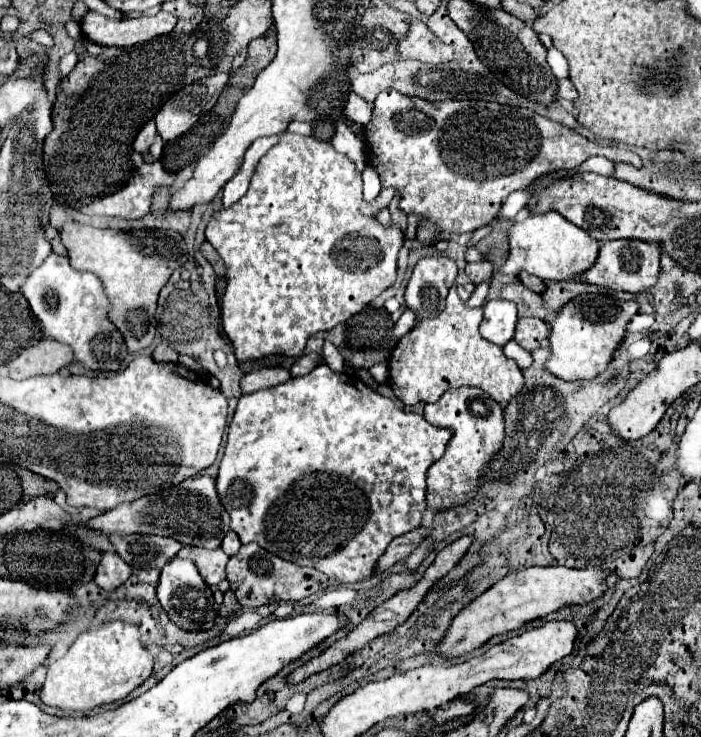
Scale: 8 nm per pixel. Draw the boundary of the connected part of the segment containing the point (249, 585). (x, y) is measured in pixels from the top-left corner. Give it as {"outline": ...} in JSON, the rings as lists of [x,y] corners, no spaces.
{"outline":[[[254,542],[242,546],[238,550],[238,554],[234,554],[228,560],[226,580],[230,582],[230,590],[236,594],[238,602],[244,608],[258,608],[262,604],[270,604],[276,600],[296,602],[296,600],[302,600],[316,592],[322,592],[328,586],[328,578],[324,572],[318,572],[316,568],[304,568],[294,562],[286,562],[286,560],[266,552],[264,548],[260,548]]]}

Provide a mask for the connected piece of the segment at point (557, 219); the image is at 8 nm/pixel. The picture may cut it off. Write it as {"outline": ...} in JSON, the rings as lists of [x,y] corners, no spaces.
{"outline":[[[558,212],[528,216],[526,220],[516,222],[510,228],[510,254],[506,264],[500,268],[500,272],[518,274],[524,270],[532,276],[542,278],[544,282],[572,280],[596,264],[598,250],[600,250],[598,240],[594,240],[582,228],[568,222]]]}

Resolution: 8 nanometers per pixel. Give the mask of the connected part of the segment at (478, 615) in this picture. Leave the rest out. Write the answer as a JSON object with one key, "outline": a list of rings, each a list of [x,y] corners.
{"outline":[[[530,566],[524,570],[508,572],[502,580],[492,584],[484,594],[480,594],[476,600],[472,600],[466,608],[458,612],[458,616],[450,622],[446,636],[438,642],[436,654],[452,660],[480,648],[496,634],[518,630],[520,626],[536,618],[544,618],[566,606],[590,604],[592,600],[604,594],[604,580],[610,574],[612,572],[606,566],[584,566],[584,568]]]}

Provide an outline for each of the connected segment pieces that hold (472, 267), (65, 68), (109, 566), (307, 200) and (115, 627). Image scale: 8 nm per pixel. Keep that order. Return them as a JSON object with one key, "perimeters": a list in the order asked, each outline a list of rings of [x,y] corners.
{"perimeters":[[[[482,260],[482,262],[476,262],[476,264],[466,264],[466,276],[472,280],[472,284],[480,284],[480,282],[486,282],[486,280],[490,280],[490,276],[492,276],[492,270],[494,270],[494,266],[492,266],[492,262],[488,262],[488,260]]],[[[70,52],[70,54],[66,54],[62,60],[60,60],[60,66],[58,66],[58,74],[64,78],[64,76],[68,76],[70,72],[72,72],[72,68],[76,66],[76,62],[78,62],[78,58],[76,58],[76,54],[74,52]]],[[[104,552],[102,560],[98,564],[94,582],[102,590],[110,592],[110,590],[118,588],[122,582],[126,582],[130,578],[130,574],[132,574],[132,568],[116,552]]],[[[284,132],[282,140],[266,156],[260,158],[246,196],[242,200],[238,200],[232,208],[228,208],[228,210],[222,208],[220,212],[214,214],[214,218],[208,222],[206,238],[216,248],[216,252],[222,256],[222,260],[226,264],[228,286],[226,286],[226,292],[222,296],[222,304],[220,304],[222,314],[220,316],[222,316],[222,328],[234,346],[238,362],[256,360],[256,358],[262,358],[268,354],[300,356],[304,346],[306,346],[306,340],[312,334],[316,334],[320,330],[332,330],[336,324],[346,322],[350,316],[358,314],[370,300],[374,300],[386,288],[390,288],[394,284],[396,260],[398,260],[398,250],[404,244],[404,234],[394,224],[390,228],[384,228],[378,220],[360,214],[360,204],[362,204],[362,176],[356,172],[354,162],[348,156],[336,152],[330,142],[320,142],[312,136],[300,136],[300,134]]],[[[118,620],[108,622],[78,636],[70,650],[48,666],[40,700],[60,710],[88,712],[102,704],[124,700],[152,674],[152,666],[154,658],[142,646],[138,628]]]]}

